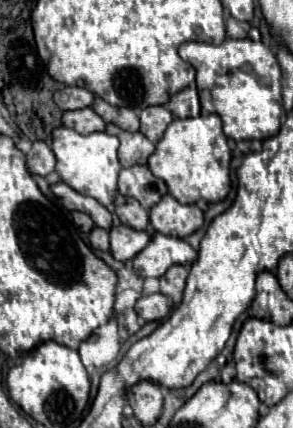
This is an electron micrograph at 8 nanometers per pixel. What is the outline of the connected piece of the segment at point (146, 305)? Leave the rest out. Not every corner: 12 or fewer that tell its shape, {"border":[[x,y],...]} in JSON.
{"border":[[162,293],[142,295],[134,311],[146,321],[160,321],[170,313]]}

